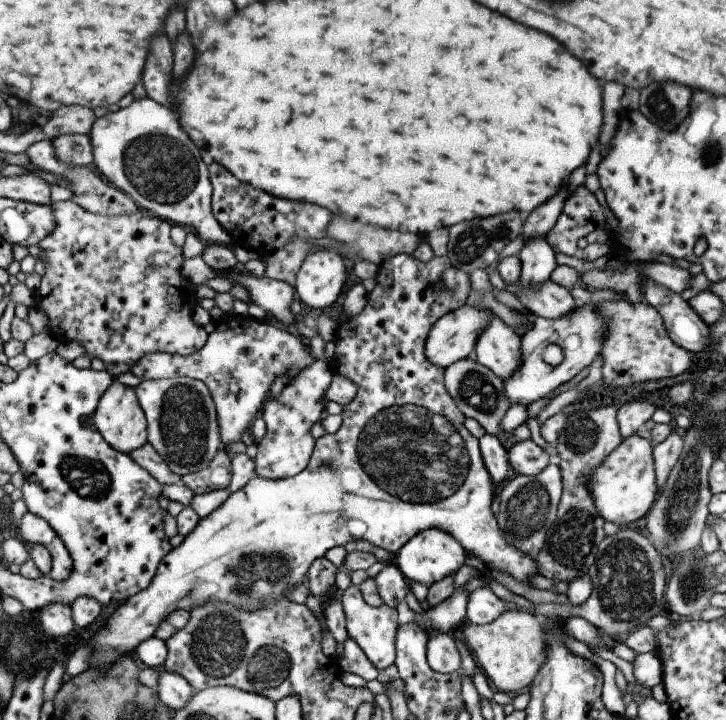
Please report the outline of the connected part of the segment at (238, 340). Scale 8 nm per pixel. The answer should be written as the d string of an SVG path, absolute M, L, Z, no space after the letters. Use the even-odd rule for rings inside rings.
M230 313L217 321L215 330L208 334L206 344L194 354L177 355L154 353L143 356L132 368L141 380L190 377L202 381L212 395L219 431L224 447L241 440L242 433L251 428L264 401L269 396L270 385L277 376L288 372L289 383L303 368L319 364L310 354L307 341L292 327L288 330L272 326L268 320L258 321L250 315Z

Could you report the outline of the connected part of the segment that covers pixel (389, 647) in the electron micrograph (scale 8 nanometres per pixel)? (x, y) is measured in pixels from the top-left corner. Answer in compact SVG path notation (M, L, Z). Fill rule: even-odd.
M350 585L345 591L341 592L341 599L348 636L358 643L368 660L378 670L384 670L384 668L395 664L395 634L399 625L396 609L390 608L384 603L379 607L366 604L359 585Z

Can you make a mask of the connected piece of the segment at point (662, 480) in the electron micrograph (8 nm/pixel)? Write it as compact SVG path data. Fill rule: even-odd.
M675 427L673 433L665 441L654 445L653 457L656 482L660 490L668 482L672 468L680 458L683 449L682 432Z

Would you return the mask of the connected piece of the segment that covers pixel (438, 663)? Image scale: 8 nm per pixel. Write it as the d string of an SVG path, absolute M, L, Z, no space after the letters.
M451 633L430 635L427 642L427 661L437 673L452 674L460 671L460 654Z

